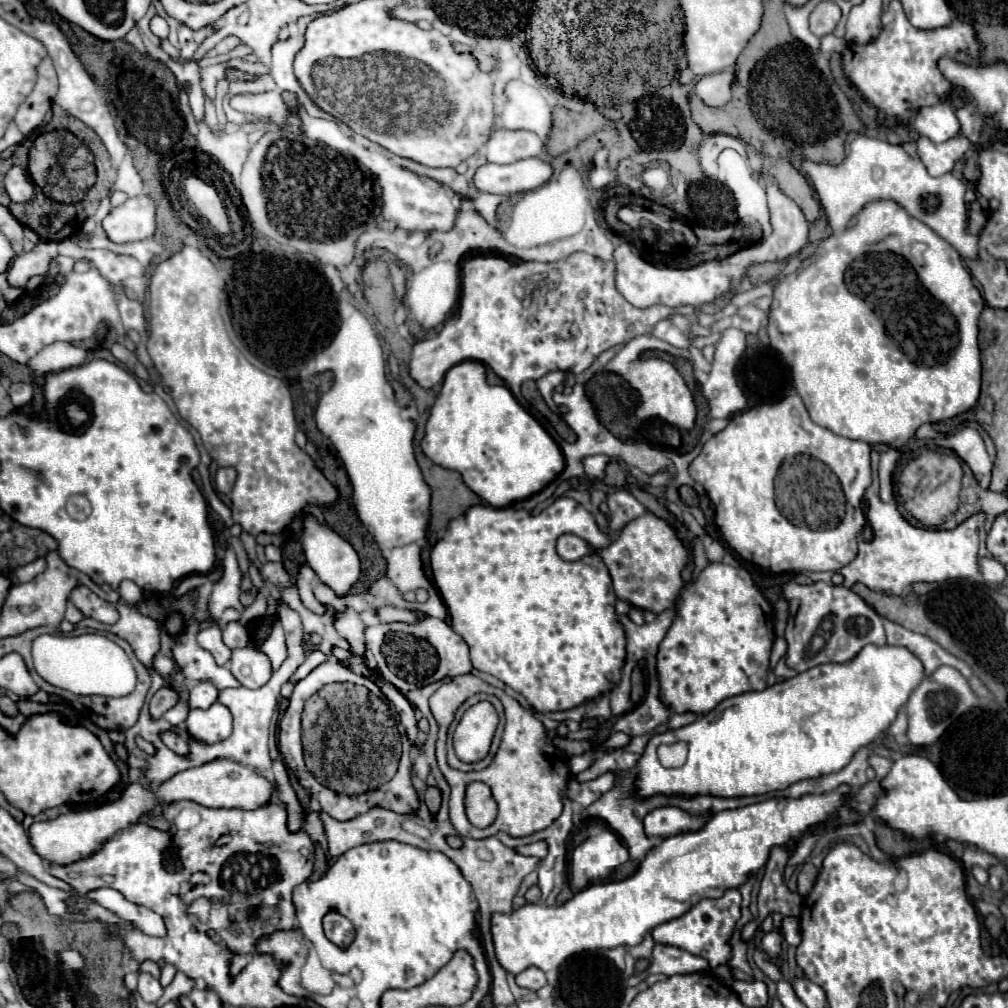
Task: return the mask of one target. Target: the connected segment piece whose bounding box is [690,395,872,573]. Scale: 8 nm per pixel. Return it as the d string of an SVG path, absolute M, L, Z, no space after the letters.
M790 395L778 403L758 405L732 417L728 427L716 433L692 461L690 475L706 489L706 495L714 503L718 531L740 559L772 573L838 571L858 553L856 535L860 531L854 531L854 511L838 527L826 531L796 527L784 519L774 503L772 481L782 461L792 455L810 455L830 467L840 479L846 503L852 503L852 495L864 495L872 483L870 445L834 435L830 429L810 421L798 395Z

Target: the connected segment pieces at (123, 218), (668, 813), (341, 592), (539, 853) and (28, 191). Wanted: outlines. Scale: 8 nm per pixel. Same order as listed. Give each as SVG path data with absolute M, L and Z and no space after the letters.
M138 195L128 199L124 205L112 209L104 217L102 227L108 239L114 243L142 241L154 235L154 211L154 201L148 195Z
M674 805L658 807L644 817L644 833L646 837L666 839L684 831L698 831L710 817L712 813L690 815L688 811Z
M304 515L302 519L302 549L304 549L304 557L306 557L306 563L314 569L316 577L328 585L338 597L346 597L352 589L352 585L358 581L360 577L360 557L358 553L354 551L354 547L342 539L336 531L332 531L330 527L322 525L316 517L312 515Z
M539 841L535 843L531 843L528 845L517 847L516 850L525 856L535 856L539 858L543 858L547 855L547 845L544 841Z
M12 167L6 175L8 195L14 203L28 203L36 199L36 185L24 167Z

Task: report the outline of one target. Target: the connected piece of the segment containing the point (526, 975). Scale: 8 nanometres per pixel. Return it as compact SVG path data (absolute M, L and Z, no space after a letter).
M528 967L528 969L522 971L520 975L516 975L516 983L518 983L520 987L538 991L538 989L544 987L548 981L546 981L546 975L544 975L542 969L538 969L538 967Z

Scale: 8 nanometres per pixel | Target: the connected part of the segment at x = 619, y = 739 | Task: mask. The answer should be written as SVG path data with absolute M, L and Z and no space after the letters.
M612 733L610 737L608 737L608 741L606 741L606 747L610 747L610 749L620 749L620 747L626 747L630 743L630 735L626 735L626 733Z

